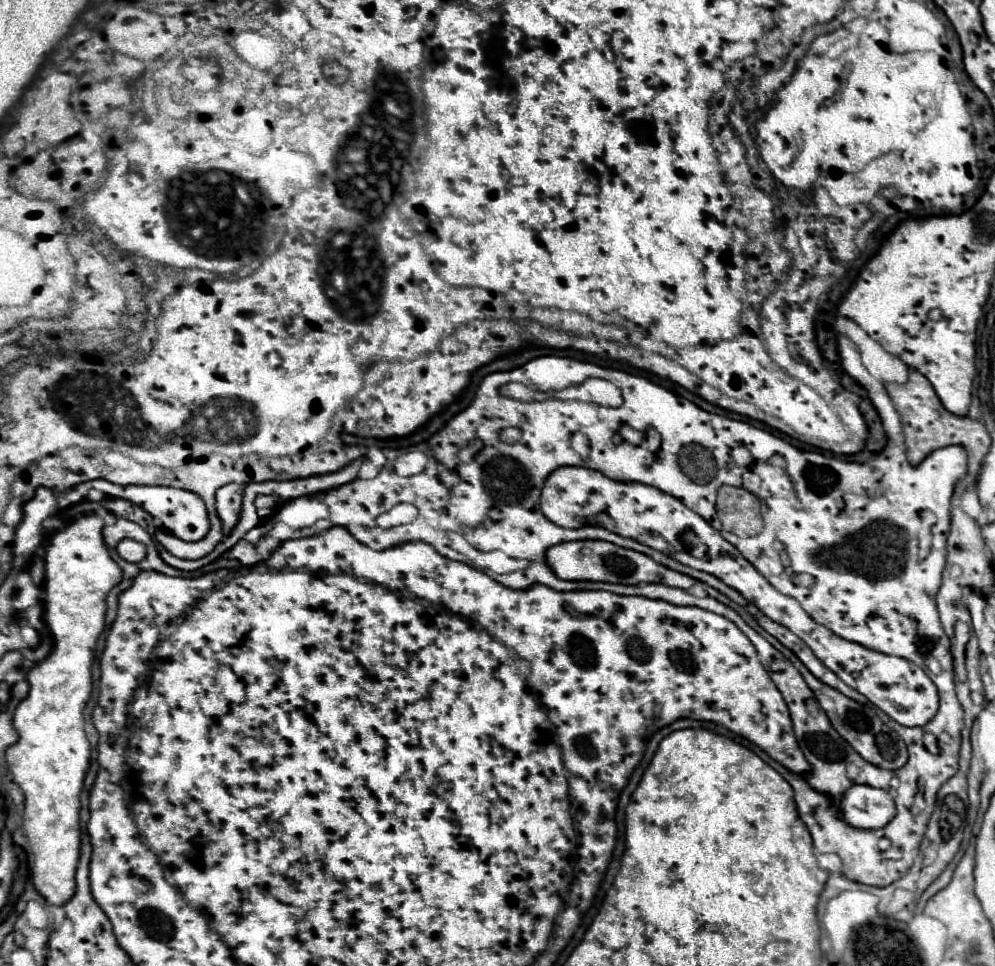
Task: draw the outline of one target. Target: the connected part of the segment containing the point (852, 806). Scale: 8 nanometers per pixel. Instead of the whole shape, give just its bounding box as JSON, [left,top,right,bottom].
[839,786,895,830]

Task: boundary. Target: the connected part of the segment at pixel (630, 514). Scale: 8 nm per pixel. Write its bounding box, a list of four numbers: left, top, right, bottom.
[539,466,939,726]

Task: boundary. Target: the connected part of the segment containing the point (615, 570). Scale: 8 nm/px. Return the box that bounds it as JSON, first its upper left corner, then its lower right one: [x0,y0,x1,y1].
[545,540,697,590]

